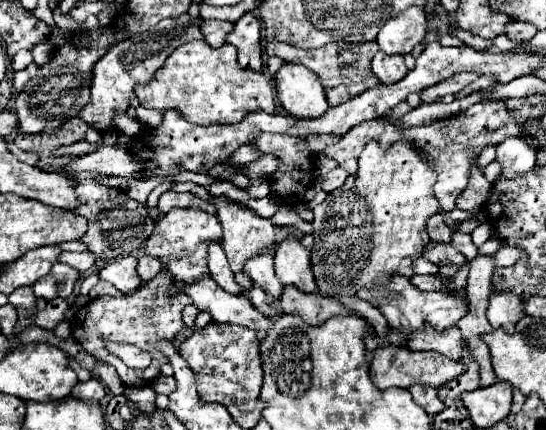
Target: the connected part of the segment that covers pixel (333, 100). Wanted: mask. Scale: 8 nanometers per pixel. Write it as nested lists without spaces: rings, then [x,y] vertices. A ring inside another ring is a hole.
[[[269,41],[267,47],[265,47],[265,51],[267,51],[267,55],[279,57],[279,59],[283,59],[285,63],[301,63],[301,65],[305,65],[307,69],[311,69],[311,71],[319,77],[319,81],[321,81],[321,85],[323,85],[323,89],[325,89],[325,95],[327,95],[329,105],[341,105],[341,103],[345,103],[345,101],[351,99],[349,85],[353,85],[353,83],[357,85],[357,95],[361,95],[363,91],[373,89],[373,87],[379,85],[379,79],[371,73],[371,57],[373,57],[373,55],[377,53],[377,49],[379,49],[377,41],[369,41],[369,43],[357,45],[357,51],[359,51],[361,57],[357,59],[355,65],[339,65],[337,53],[339,53],[341,49],[345,49],[345,47],[349,47],[349,45],[347,45],[347,43],[327,43],[327,45],[319,47],[319,49],[299,49],[299,47],[291,47],[289,43]]]

